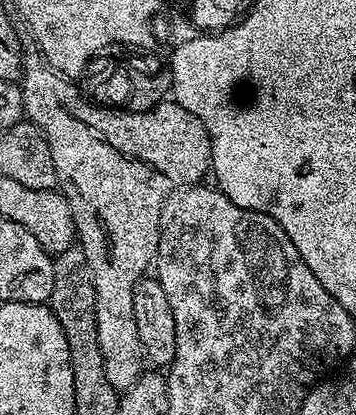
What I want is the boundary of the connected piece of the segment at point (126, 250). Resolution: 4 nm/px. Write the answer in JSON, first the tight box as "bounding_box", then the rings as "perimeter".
{"bounding_box":[19,30,211,390],"perimeter":[[[28,30],[22,31],[20,37],[25,57],[25,67],[19,83],[21,93],[23,94],[23,102],[25,103],[25,116],[28,123],[35,125],[41,131],[47,146],[51,146],[51,158],[55,158],[55,174],[57,175],[59,190],[67,198],[67,202],[71,206],[71,218],[74,226],[77,227],[77,240],[80,248],[87,254],[87,262],[91,266],[91,278],[95,282],[95,318],[97,319],[97,329],[99,330],[99,350],[103,350],[103,370],[107,370],[107,382],[111,382],[111,386],[115,386],[118,390],[124,390],[130,388],[147,368],[145,351],[139,342],[139,330],[135,327],[133,291],[135,286],[148,273],[145,271],[148,268],[150,271],[157,254],[157,243],[163,229],[163,212],[161,216],[161,207],[164,206],[165,199],[169,196],[169,192],[165,188],[173,188],[176,184],[181,184],[180,186],[197,186],[204,181],[201,179],[207,176],[211,168],[211,138],[207,134],[207,126],[203,126],[203,122],[199,122],[199,118],[195,118],[195,114],[183,110],[183,106],[179,106],[176,102],[162,102],[156,107],[149,109],[148,112],[117,111],[97,104],[91,105],[89,101],[80,96],[79,90],[69,87],[69,83],[67,83],[61,73],[49,67],[49,63],[45,60],[41,49],[38,48],[36,40],[33,39],[32,34]]]}

